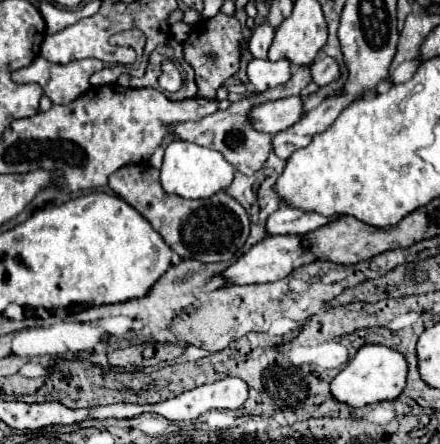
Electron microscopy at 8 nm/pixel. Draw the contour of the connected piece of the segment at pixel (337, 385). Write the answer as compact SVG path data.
M363 345L357 351L357 355L347 363L347 367L341 369L337 377L331 381L331 395L349 407L363 407L369 403L391 401L403 391L405 379L407 379L407 361L399 351L389 349L385 345Z

